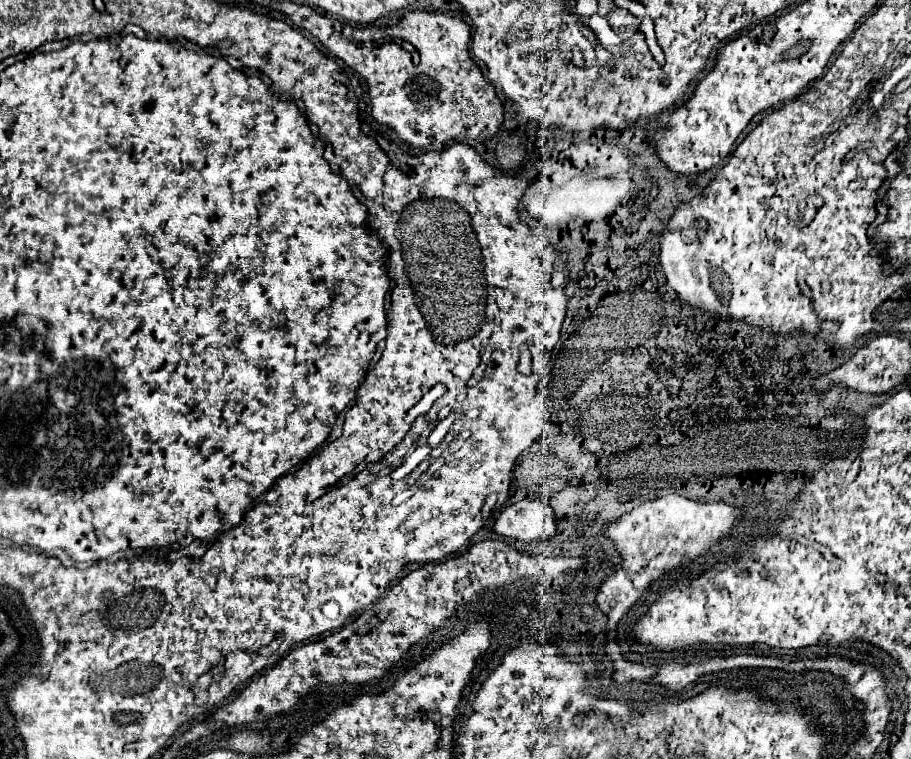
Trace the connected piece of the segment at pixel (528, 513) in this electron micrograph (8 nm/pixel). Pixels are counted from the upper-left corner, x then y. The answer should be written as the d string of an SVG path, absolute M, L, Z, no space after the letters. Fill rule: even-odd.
M521 500L501 512L493 530L501 536L521 542L533 542L539 538L551 538L557 530L557 518L553 508L537 500Z

